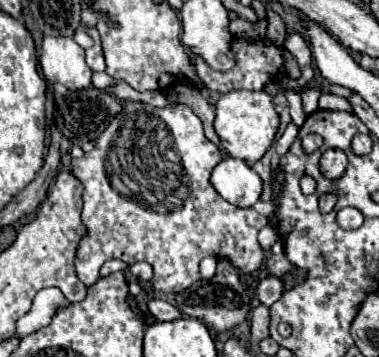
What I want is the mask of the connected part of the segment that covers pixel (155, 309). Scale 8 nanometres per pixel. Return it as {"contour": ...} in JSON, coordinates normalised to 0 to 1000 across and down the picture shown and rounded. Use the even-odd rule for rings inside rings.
{"contour":[[[427,838],[391,843],[391,871],[406,882],[412,899],[459,899],[459,894],[480,888],[480,877],[459,854],[449,854],[443,843],[427,843]]]}

